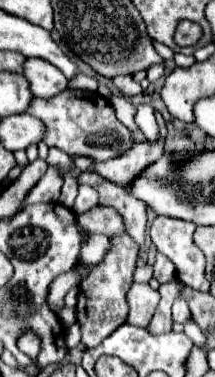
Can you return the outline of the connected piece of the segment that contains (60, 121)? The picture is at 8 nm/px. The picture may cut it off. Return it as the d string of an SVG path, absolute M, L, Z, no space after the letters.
M64 90L52 98L32 98L28 104L28 114L36 116L38 120L44 122L46 132L44 132L44 142L48 146L56 146L60 150L64 150L68 156L90 156L96 162L104 162L108 158L114 158L116 154L120 154L122 150L128 150L128 146L132 146L132 136L130 130L114 116L112 106L108 106L108 102L98 94L98 92L88 92L88 90Z

